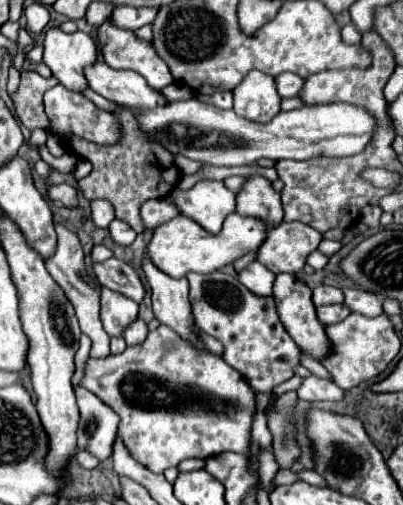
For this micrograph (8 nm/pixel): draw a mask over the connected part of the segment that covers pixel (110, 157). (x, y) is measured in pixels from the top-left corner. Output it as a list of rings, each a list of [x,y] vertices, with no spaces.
[[[125,114],[121,122],[125,122],[123,126],[125,140],[121,140],[121,144],[99,146],[87,140],[69,140],[69,144],[73,146],[73,152],[77,156],[87,158],[93,164],[93,172],[87,178],[79,180],[79,188],[85,194],[85,198],[109,200],[119,220],[125,220],[133,230],[143,232],[143,224],[139,218],[141,200],[167,196],[175,188],[181,172],[177,172],[177,166],[173,164],[173,156],[165,148],[161,148],[157,140],[145,136],[145,132],[139,128],[139,122],[135,120],[133,114]]]

